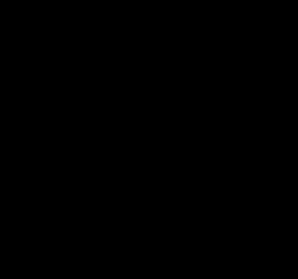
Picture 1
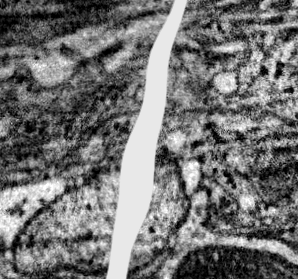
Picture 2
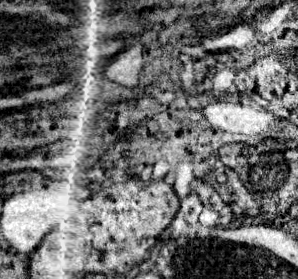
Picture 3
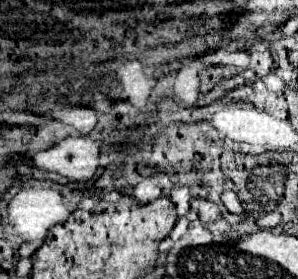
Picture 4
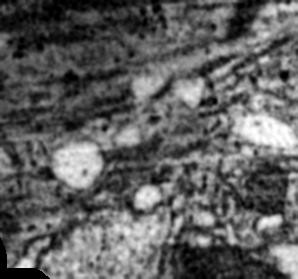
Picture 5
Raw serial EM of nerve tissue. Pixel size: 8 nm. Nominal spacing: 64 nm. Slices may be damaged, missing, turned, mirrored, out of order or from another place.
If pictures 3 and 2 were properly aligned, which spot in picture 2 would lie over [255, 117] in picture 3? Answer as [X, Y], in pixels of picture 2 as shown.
[261, 124]

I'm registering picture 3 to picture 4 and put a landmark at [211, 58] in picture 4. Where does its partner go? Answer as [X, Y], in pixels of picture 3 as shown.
[211, 53]

